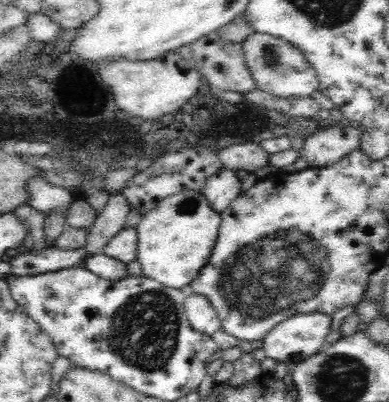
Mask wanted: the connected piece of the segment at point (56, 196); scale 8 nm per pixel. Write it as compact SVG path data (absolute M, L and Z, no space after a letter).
M41 176L29 177L27 183L25 183L25 190L29 192L28 205L33 209L40 211L41 213L51 213L51 211L57 210L57 213L69 209L69 203L72 203L75 198L71 196L65 188L59 187L53 183L49 183L45 178Z

